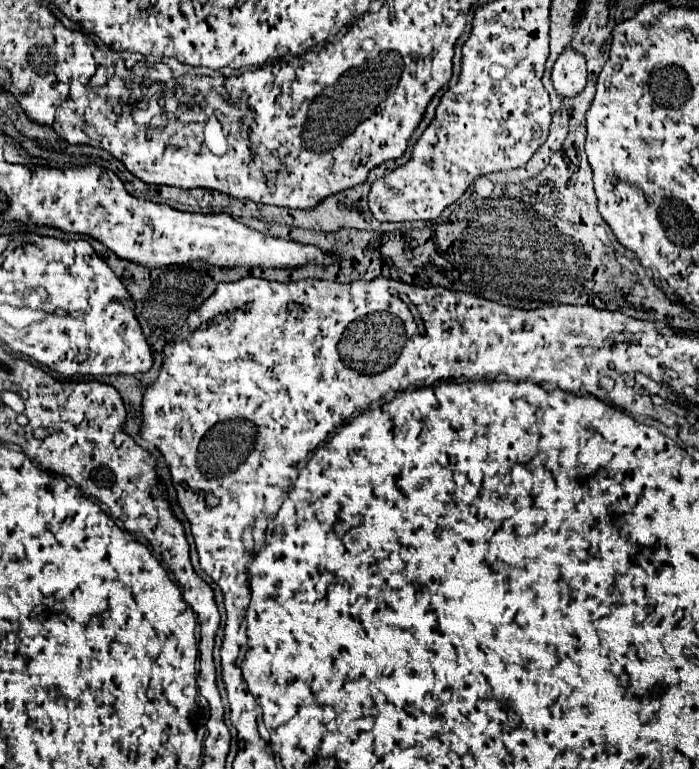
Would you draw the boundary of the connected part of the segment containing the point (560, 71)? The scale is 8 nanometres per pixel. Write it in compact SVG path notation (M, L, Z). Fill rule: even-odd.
M566 48L554 68L552 68L552 82L558 94L562 96L576 96L586 86L586 60L574 48Z

